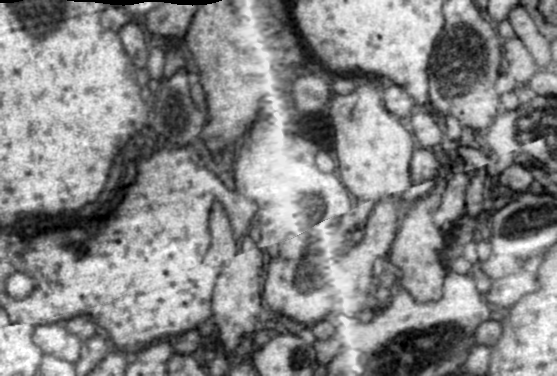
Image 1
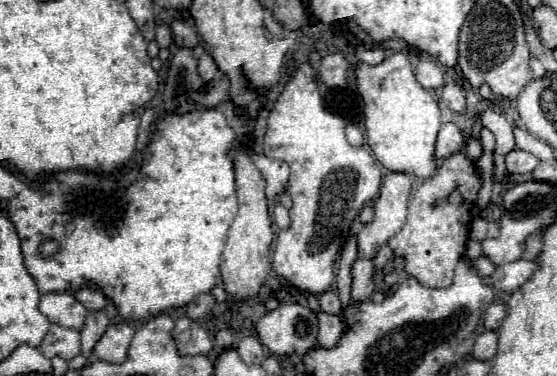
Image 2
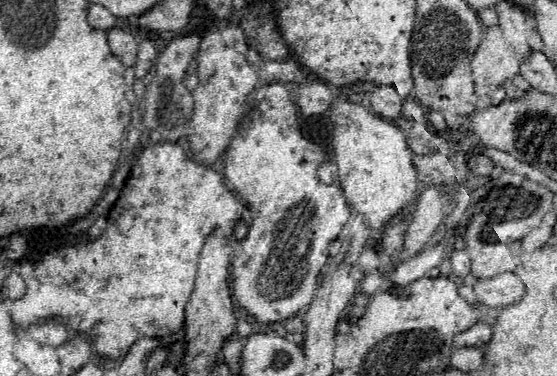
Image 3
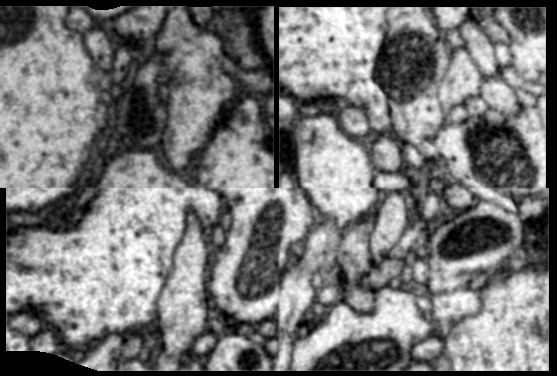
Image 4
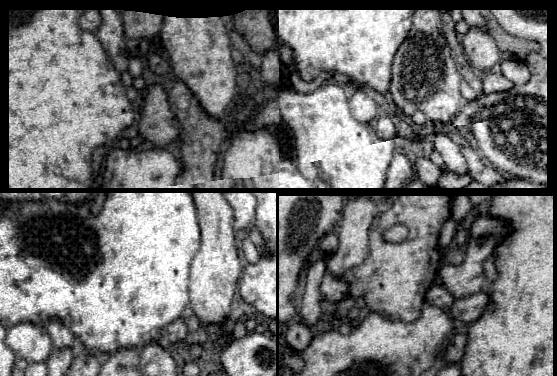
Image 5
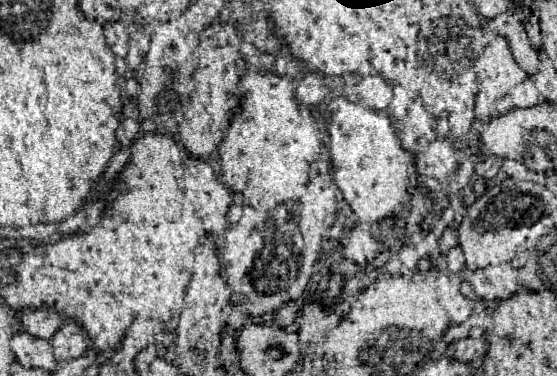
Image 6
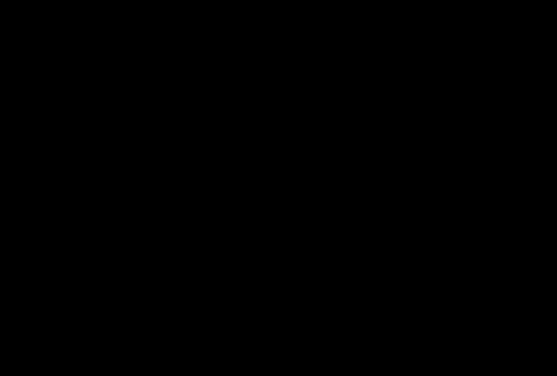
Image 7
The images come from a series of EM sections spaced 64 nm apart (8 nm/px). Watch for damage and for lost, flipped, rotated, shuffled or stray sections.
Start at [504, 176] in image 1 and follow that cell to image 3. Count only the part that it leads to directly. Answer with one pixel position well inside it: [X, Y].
[481, 166]

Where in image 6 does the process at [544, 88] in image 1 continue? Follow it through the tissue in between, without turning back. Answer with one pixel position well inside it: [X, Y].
[555, 89]

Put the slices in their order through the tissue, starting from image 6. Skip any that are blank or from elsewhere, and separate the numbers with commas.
6, 3, 4, 1, 2, 5

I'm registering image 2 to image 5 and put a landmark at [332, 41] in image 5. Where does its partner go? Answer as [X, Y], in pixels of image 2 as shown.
[400, 8]

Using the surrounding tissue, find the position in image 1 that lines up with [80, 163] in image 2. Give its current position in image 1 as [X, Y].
[51, 201]

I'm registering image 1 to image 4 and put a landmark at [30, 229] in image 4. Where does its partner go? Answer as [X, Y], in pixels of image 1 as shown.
[59, 239]

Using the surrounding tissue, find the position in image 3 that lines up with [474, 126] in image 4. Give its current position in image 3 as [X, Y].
[510, 102]

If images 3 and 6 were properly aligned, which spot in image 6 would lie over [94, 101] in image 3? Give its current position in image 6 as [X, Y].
[88, 93]

